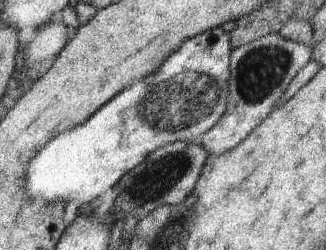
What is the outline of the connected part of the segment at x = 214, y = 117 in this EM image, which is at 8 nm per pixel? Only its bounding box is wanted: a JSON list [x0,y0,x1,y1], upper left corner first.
[26,26,233,204]

